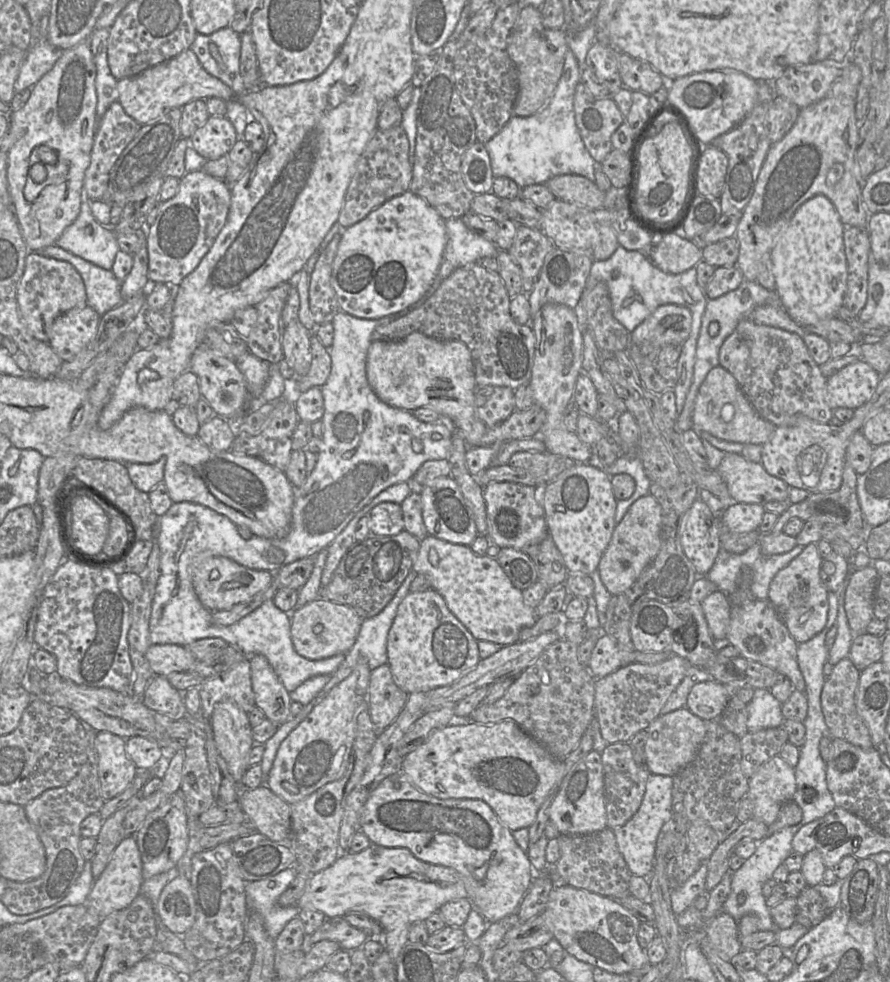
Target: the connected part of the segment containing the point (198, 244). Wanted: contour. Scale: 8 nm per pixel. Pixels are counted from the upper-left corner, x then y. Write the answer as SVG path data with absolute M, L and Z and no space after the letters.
M202 170L186 172L180 179L177 194L158 204L158 215L155 221L146 227L150 284L165 283L176 288L188 274L195 270L226 223L231 198L230 186L225 180L210 176Z

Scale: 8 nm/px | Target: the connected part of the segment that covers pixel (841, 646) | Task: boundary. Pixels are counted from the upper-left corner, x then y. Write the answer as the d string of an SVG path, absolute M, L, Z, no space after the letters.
M850 565L849 573L843 582L842 588L836 592L838 598L838 629L834 644L828 653L828 662L830 662L832 665L836 665L840 660L848 657L853 639L855 637L849 627L848 618L844 607L845 591L850 581L852 570L853 567Z

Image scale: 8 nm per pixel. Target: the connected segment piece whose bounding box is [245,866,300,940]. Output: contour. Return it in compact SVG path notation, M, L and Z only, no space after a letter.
M291 866L268 879L246 881L245 893L248 912L262 916L265 929L272 939L276 939L285 925L298 917L300 908L281 907L278 898L298 874L297 866Z

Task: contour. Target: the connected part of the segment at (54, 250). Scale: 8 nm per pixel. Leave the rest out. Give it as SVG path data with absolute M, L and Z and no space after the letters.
M56 245L45 247L41 250L41 254L67 261L75 267L84 281L87 305L101 317L123 302L122 282L115 277L112 270L94 265Z

